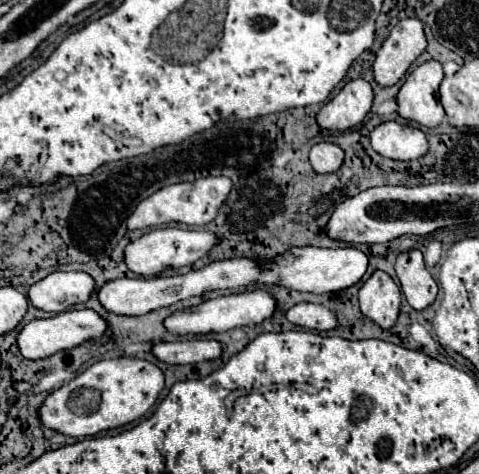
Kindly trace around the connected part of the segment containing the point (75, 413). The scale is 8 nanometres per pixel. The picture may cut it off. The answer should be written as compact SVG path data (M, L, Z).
M118 357L98 361L60 389L52 391L40 407L40 423L56 433L70 437L92 437L96 433L124 427L140 417L156 403L164 387L162 371L144 359Z

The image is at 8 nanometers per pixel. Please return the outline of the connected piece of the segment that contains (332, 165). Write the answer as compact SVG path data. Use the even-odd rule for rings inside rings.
M316 143L310 149L310 165L316 173L336 173L344 163L344 151L334 143Z

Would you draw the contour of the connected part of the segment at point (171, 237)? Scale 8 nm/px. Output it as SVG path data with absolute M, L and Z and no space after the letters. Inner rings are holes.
M178 227L152 229L150 233L142 235L140 239L132 241L126 247L126 265L130 267L130 271L142 277L154 277L154 275L160 275L166 267L186 267L196 263L216 243L218 243L218 237L212 231L194 231L194 229L178 229Z

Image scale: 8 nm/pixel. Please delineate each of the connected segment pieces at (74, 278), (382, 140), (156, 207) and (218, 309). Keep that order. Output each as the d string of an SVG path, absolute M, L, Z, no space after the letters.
M54 271L34 283L28 297L34 307L48 313L62 313L74 305L86 303L96 289L94 277L84 271Z
M396 121L378 125L370 133L370 141L372 141L374 151L396 161L420 159L428 151L428 139L424 131L416 127L400 125Z
M202 177L192 183L178 183L164 187L144 199L134 213L128 217L126 225L130 231L134 229L144 229L144 227L154 227L154 225L166 225L166 223L186 223L186 225L206 225L210 223L216 215L218 209L224 205L228 199L228 193L232 189L232 181L228 177Z
M248 291L248 293L236 293L236 295L224 295L216 299L208 299L196 307L176 311L164 319L164 327L178 335L208 335L208 333L224 333L234 327L244 325L256 325L264 319L272 317L276 309L276 299L266 291Z

